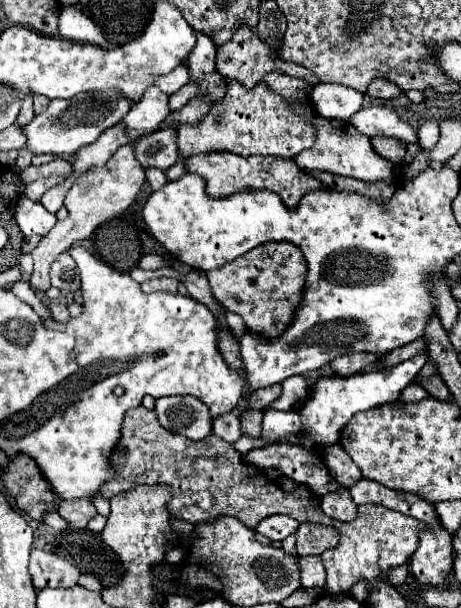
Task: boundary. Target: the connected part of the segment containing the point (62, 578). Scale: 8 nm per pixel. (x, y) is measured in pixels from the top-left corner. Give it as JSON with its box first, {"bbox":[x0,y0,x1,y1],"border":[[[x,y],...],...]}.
{"bbox":[29,550,81,588],"border":[[[31,550],[29,572],[33,586],[41,588],[71,588],[77,584],[81,572],[69,564],[67,560],[59,558],[53,552],[45,550]]]}

